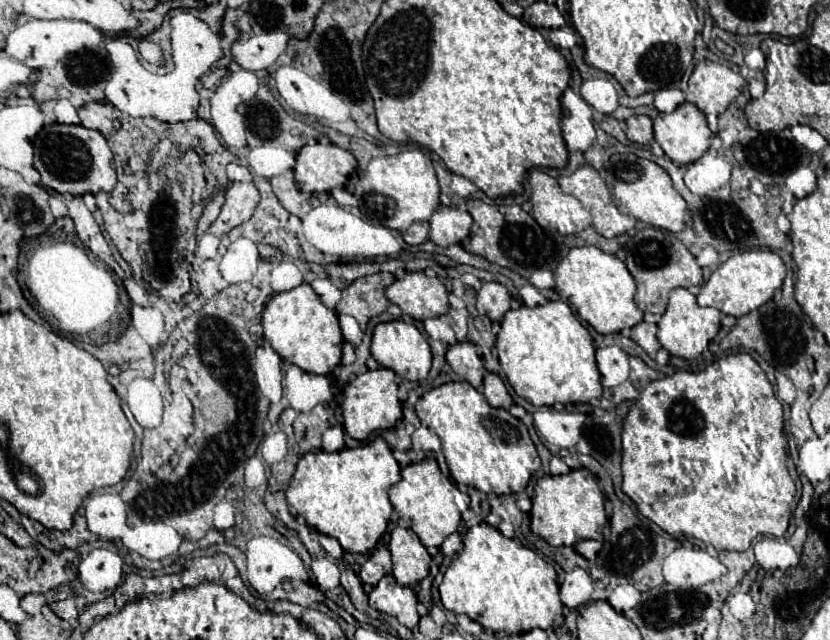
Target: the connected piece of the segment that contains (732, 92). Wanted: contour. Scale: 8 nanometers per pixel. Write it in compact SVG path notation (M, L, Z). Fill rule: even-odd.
M702 60L688 80L686 100L696 104L704 114L722 114L744 88L746 80L740 74L724 64Z

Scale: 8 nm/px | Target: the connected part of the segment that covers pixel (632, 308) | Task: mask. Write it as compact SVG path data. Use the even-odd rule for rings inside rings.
M596 246L570 248L570 252L556 266L554 278L554 290L560 294L560 298L570 302L578 316L600 334L614 334L642 322L642 310L634 304L634 278L630 276L626 264L616 256L606 254Z

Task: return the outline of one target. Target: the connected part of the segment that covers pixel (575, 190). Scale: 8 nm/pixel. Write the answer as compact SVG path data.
M582 166L574 174L558 178L558 184L564 194L570 194L582 202L582 206L592 214L592 226L604 238L614 238L634 228L636 218L626 216L616 208L606 180L596 168Z

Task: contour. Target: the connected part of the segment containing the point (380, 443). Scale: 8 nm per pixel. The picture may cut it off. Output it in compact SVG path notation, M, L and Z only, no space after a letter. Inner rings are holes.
M378 436L352 450L316 450L304 454L286 490L286 500L298 516L310 526L316 526L318 532L336 538L346 552L368 554L386 532L392 514L388 490L392 484L400 482L400 478L400 464L392 456L386 440Z

